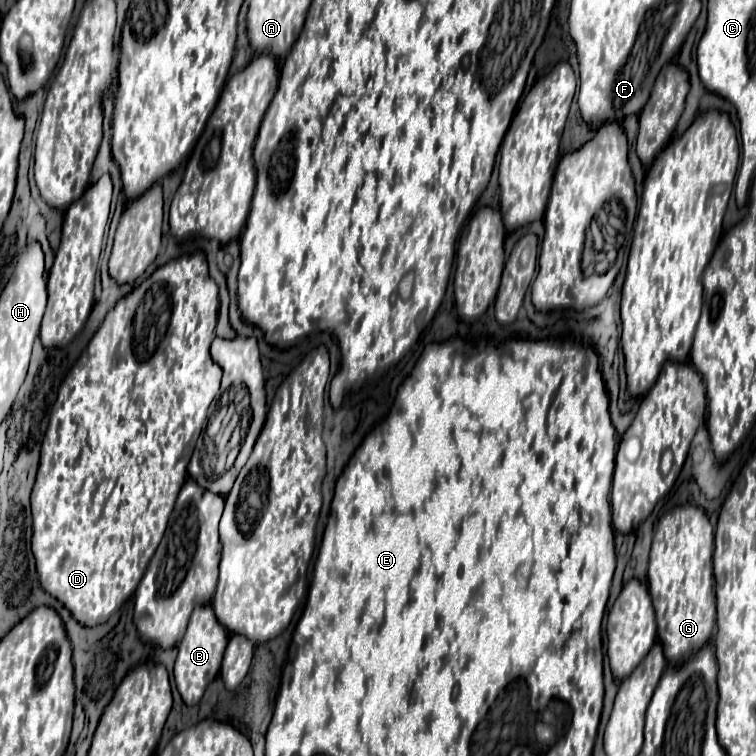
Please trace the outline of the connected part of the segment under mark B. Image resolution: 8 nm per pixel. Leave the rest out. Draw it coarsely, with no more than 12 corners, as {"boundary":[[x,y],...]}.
{"boundary":[[211,605],[191,615],[175,683],[197,705],[217,677],[229,633]]}

